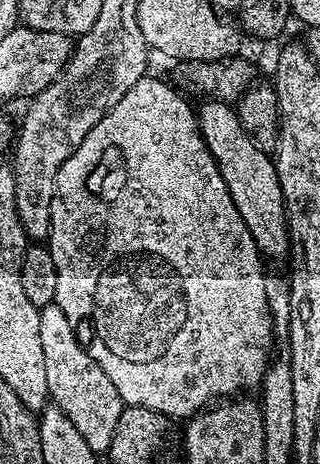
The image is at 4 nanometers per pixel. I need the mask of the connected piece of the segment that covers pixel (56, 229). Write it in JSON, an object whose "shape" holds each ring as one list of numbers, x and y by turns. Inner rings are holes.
{"shape":[[144,77,89,129,89,133,81,145,61,165,55,182,55,200,51,206,51,233,49,250,53,257,53,265,57,265,57,293,55,304,65,313,69,325,77,337,77,341,87,350,89,357,101,365,105,377,113,381,117,393,128,407,153,409,172,420,190,420,191,416,204,410,216,401,247,393,250,387,258,388,267,371,269,354,267,346,273,343,271,314,267,308,265,297,265,281,267,275,263,271,264,256,260,255,253,241,253,233,245,229,245,221,241,213,237,213,237,205,233,205,233,197,229,197,229,189,209,153,199,132,199,120,196,110,190,107,169,84,163,79]]}

